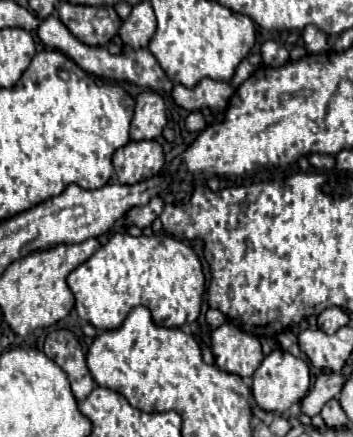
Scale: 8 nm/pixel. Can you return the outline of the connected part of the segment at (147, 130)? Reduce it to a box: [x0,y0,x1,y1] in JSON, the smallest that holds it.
[130,92,166,142]

